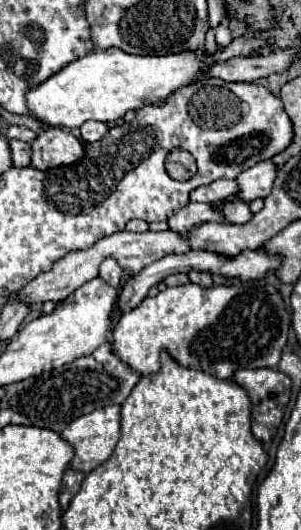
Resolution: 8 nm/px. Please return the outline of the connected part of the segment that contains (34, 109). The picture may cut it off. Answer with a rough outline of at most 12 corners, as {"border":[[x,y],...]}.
{"border":[[265,48],[215,54],[89,52],[27,92],[45,124],[115,122],[165,104],[213,64]]}

